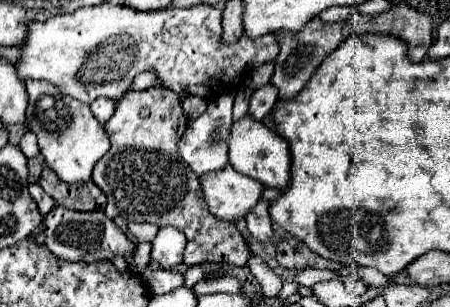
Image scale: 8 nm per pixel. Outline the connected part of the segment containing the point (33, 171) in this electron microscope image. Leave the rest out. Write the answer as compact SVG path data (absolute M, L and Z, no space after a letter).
M36 155L34 159L28 161L28 171L30 171L28 177L30 177L30 183L38 183L42 169L44 169L44 157L42 155Z

